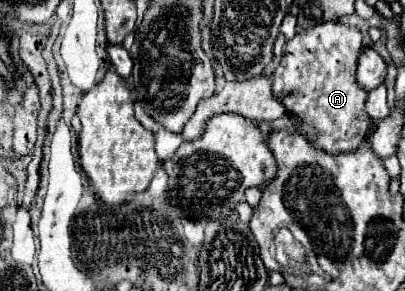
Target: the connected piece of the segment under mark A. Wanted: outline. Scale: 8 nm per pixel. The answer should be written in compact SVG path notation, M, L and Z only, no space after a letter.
M326 22L300 30L290 38L284 46L284 56L274 70L274 96L290 114L298 116L308 126L308 140L330 154L358 148L370 128L370 116L364 110L366 92L354 82L360 52L362 34L358 28Z

